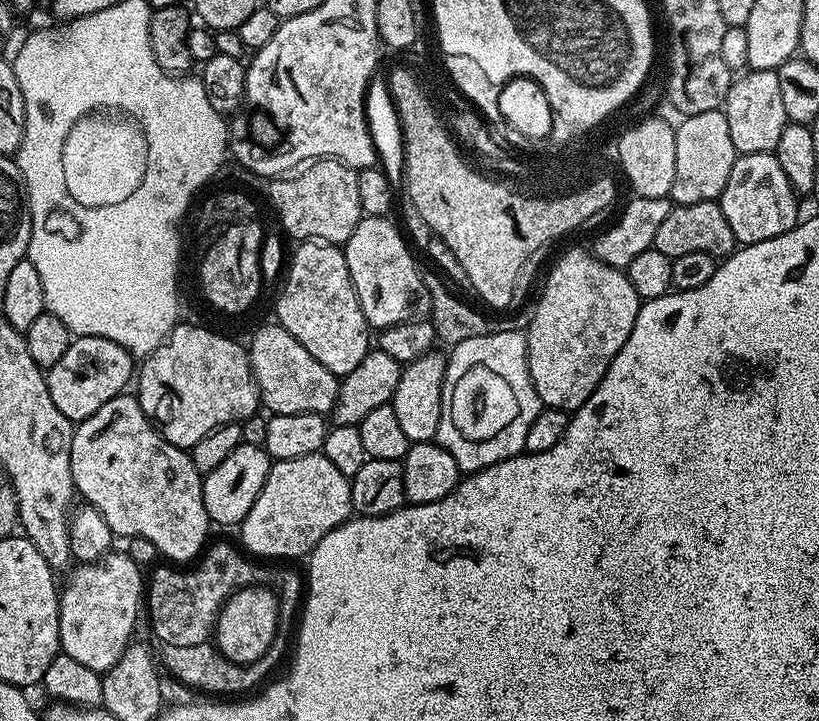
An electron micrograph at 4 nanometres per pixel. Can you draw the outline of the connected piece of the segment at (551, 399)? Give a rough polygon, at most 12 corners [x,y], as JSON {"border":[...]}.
{"border":[[572,248],[526,327],[543,407],[571,414],[630,338],[627,271]]}

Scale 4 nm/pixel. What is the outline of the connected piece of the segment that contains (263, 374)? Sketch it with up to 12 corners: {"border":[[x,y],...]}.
{"border":[[279,322],[247,341],[271,415],[331,413],[340,380]]}

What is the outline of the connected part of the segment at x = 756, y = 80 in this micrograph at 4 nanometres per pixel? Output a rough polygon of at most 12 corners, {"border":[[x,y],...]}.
{"border":[[779,71],[733,79],[722,111],[737,153],[775,152],[790,123]]}

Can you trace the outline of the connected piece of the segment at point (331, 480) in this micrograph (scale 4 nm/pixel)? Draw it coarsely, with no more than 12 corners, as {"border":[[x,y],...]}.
{"border":[[315,452],[272,465],[238,526],[256,558],[304,558],[352,515]]}

